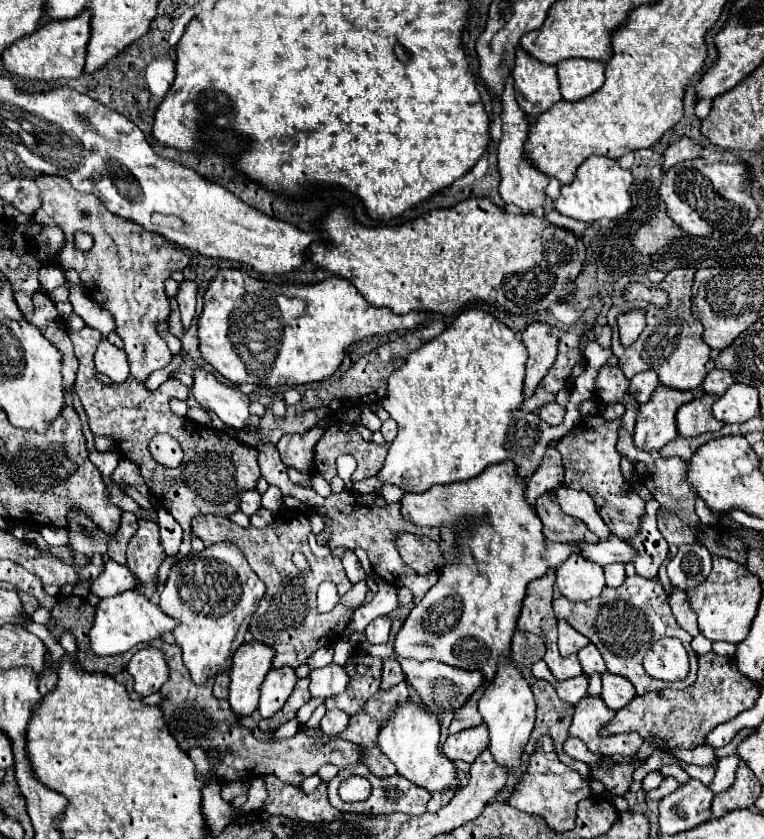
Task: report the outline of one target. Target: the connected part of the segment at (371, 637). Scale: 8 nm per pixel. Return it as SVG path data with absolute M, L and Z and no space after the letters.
M385 615L385 617L377 617L375 621L371 621L363 633L369 643L387 643L389 629L391 629L391 619Z

